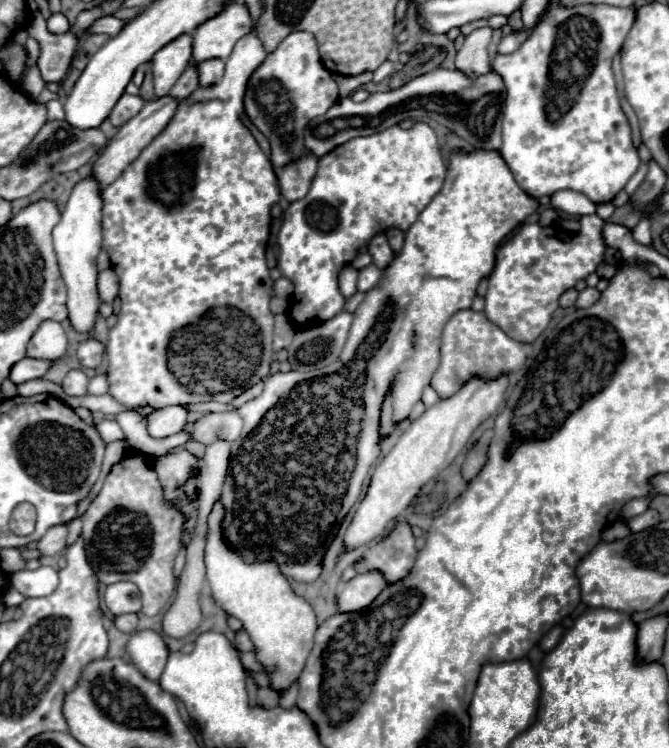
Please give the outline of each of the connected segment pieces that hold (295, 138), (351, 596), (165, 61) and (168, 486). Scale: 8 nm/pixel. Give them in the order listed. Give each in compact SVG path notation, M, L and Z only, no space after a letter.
M292 32L250 76L244 112L272 144L272 164L282 168L288 160L296 160L296 156L304 152L302 132L308 120L324 114L336 100L338 86L332 74L322 66L316 38L310 32Z
M368 570L348 580L338 592L338 612L358 612L368 608L388 586L380 570Z
M182 34L160 48L152 58L152 74L154 74L154 90L156 96L168 96L174 82L188 68L192 58L192 36Z
M174 452L174 454L166 454L160 456L156 460L154 466L160 486L162 486L162 496L164 502L168 506L172 506L174 510L178 510L186 522L182 528L182 538L180 542L184 546L190 544L192 536L196 534L196 520L198 520L198 494L200 490L196 490L196 496L188 496L184 490L184 484L194 476L196 480L200 480L200 458L196 458L190 452Z

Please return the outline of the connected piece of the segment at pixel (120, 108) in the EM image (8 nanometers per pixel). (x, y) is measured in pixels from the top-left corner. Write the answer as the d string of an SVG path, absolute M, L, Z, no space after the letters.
M122 94L120 96L120 100L116 102L116 106L112 108L112 112L110 112L110 122L114 124L114 126L122 126L122 124L126 124L130 118L134 118L140 110L142 110L142 106L144 106L144 102L138 98L138 96L130 96L130 94Z

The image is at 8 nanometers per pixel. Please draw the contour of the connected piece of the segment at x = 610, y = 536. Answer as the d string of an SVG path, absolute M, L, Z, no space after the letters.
M616 522L616 524L612 524L610 528L606 528L602 532L602 540L604 542L612 542L612 540L620 540L620 538L624 538L628 534L630 534L630 530L622 522Z

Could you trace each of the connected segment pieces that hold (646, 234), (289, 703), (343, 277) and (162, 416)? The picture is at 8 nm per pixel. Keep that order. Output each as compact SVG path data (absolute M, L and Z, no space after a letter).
M644 216L644 218L638 222L638 226L634 228L634 240L636 240L636 242L650 246L650 224L652 224L650 216Z
M295 682L286 692L280 694L280 706L284 708L298 707L298 694L300 694L300 686L298 686L298 682Z
M346 266L340 276L338 276L338 284L340 284L340 292L342 296L352 296L356 292L356 278L358 278L358 272L352 268L352 266Z
M166 406L146 416L146 428L152 438L166 438L186 428L186 410L182 406Z

